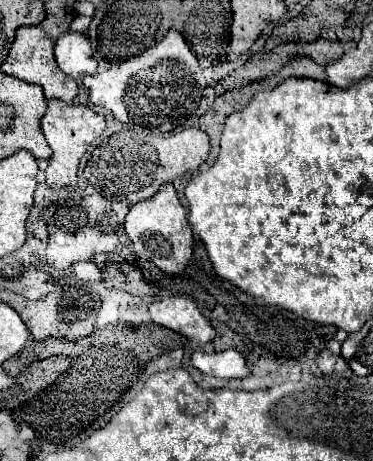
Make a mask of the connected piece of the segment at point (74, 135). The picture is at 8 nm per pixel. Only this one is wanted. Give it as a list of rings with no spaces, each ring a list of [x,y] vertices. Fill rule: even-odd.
[[[47,99],[47,113],[41,119],[41,129],[49,147],[53,149],[47,167],[47,183],[55,183],[55,187],[75,187],[75,179],[83,179],[85,151],[99,137],[99,131],[107,129],[107,117],[85,105],[67,105],[57,99]]]

